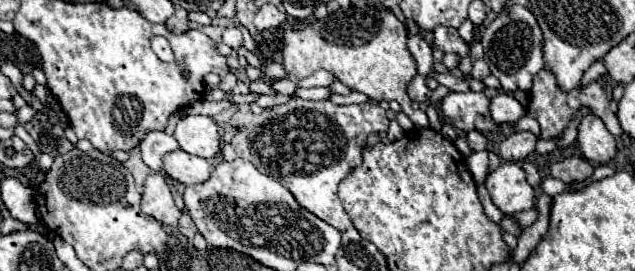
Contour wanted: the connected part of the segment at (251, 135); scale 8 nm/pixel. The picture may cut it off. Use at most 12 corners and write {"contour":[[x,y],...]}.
{"contour":[[379,104],[237,112],[239,158],[339,232]]}

